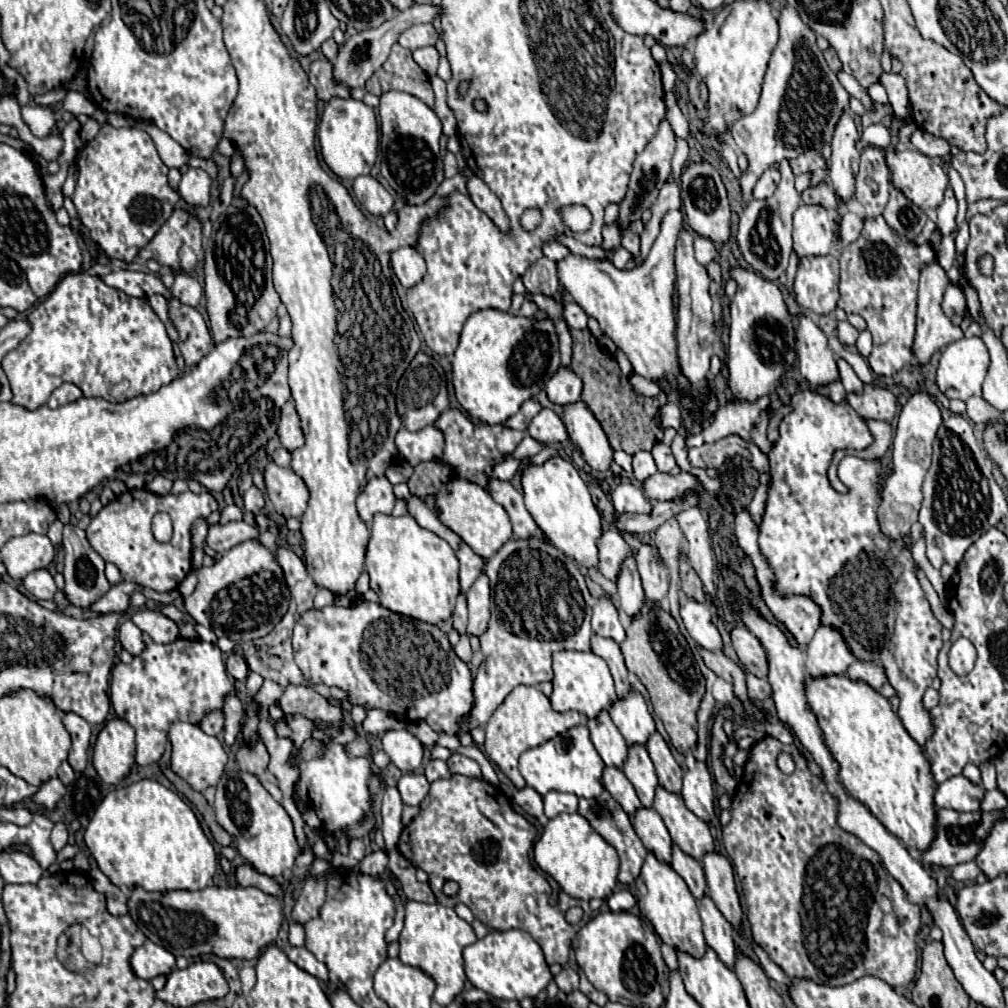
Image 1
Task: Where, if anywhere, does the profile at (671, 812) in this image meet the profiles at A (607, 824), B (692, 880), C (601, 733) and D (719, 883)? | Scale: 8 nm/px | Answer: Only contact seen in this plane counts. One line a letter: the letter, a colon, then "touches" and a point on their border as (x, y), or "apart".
A: apart
B: touches (684, 851)
C: apart
D: touches (706, 852)

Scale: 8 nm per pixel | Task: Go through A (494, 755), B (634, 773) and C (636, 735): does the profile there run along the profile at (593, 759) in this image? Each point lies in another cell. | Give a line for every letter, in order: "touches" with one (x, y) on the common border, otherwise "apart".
A: touches (537, 746)
B: apart
C: apart

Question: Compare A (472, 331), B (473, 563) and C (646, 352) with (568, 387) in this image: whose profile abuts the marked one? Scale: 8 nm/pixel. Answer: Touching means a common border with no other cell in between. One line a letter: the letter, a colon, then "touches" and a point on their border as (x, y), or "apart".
A: touches (551, 375)
B: apart
C: apart

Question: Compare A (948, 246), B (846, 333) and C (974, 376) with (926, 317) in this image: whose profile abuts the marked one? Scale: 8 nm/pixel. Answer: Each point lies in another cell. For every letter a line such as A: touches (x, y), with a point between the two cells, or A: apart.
A: touches (941, 266)
B: apart
C: touches (955, 340)

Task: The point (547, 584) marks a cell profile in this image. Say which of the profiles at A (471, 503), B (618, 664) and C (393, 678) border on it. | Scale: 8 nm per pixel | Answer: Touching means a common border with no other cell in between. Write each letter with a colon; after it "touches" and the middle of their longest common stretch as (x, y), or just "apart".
A: touches (498, 549)
B: touches (589, 641)
C: touches (471, 706)

